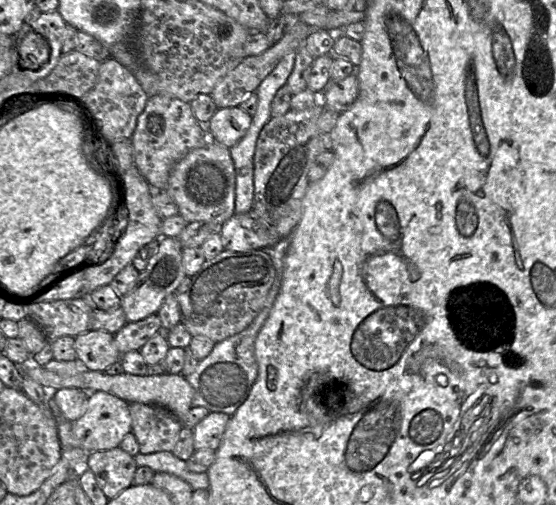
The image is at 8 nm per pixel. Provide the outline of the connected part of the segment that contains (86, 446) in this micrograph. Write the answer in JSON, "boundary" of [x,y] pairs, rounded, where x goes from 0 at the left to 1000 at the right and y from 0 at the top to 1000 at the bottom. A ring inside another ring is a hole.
{"boundary":[[[185,774],[160,778],[156,810],[135,836],[129,851],[137,877],[155,895],[174,895],[214,885],[223,865],[236,855],[237,828],[232,802],[209,782]]]}

